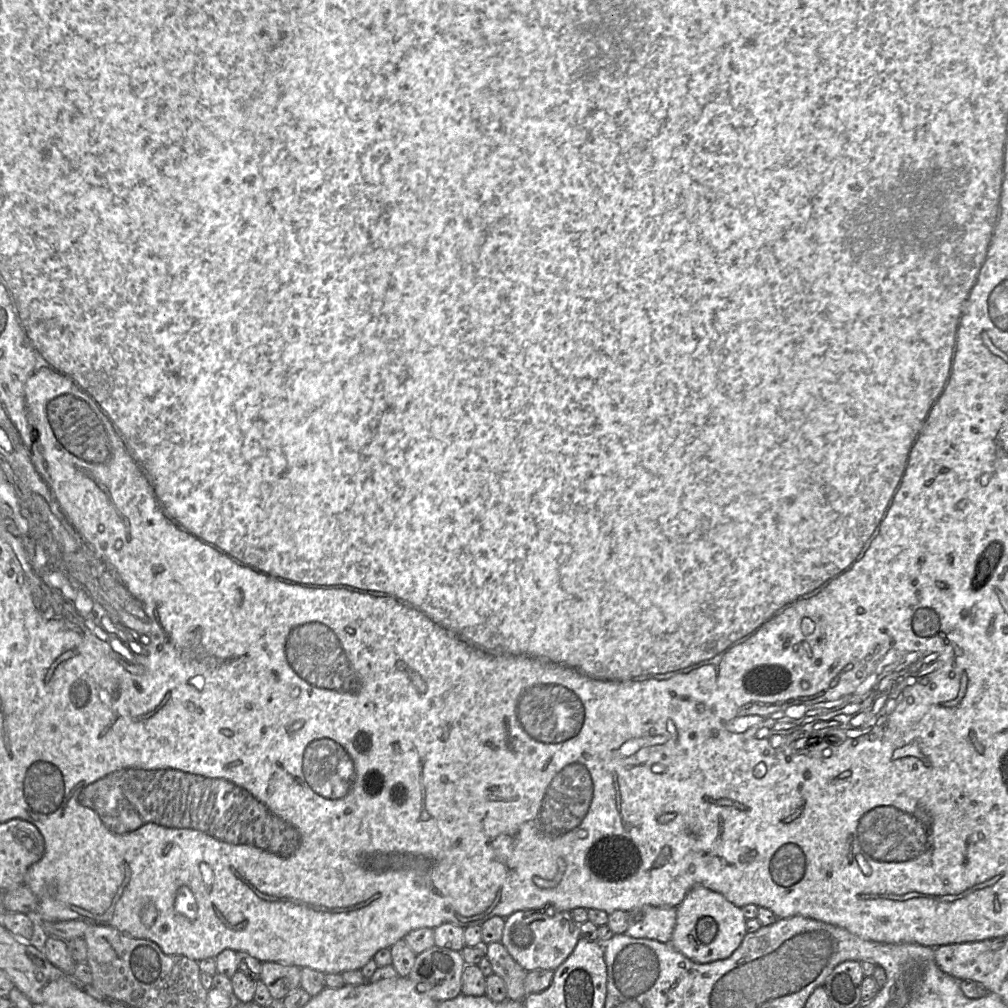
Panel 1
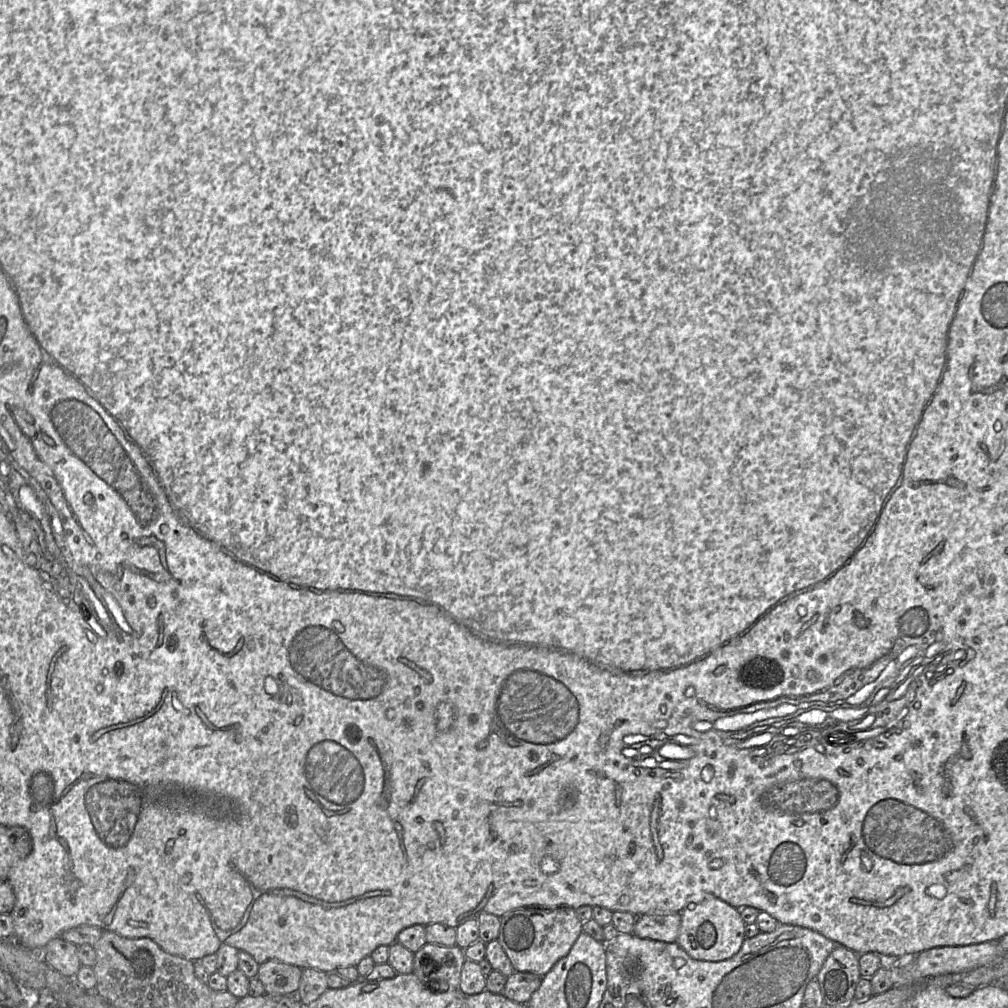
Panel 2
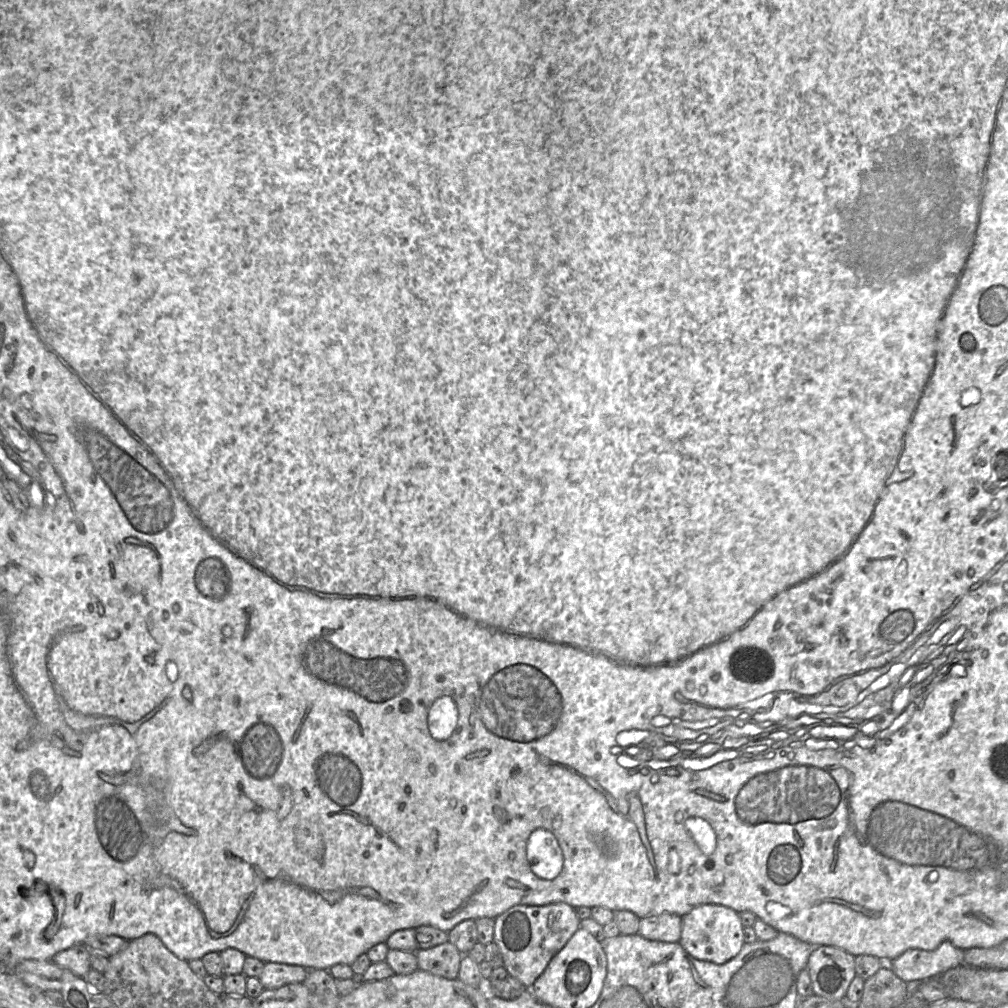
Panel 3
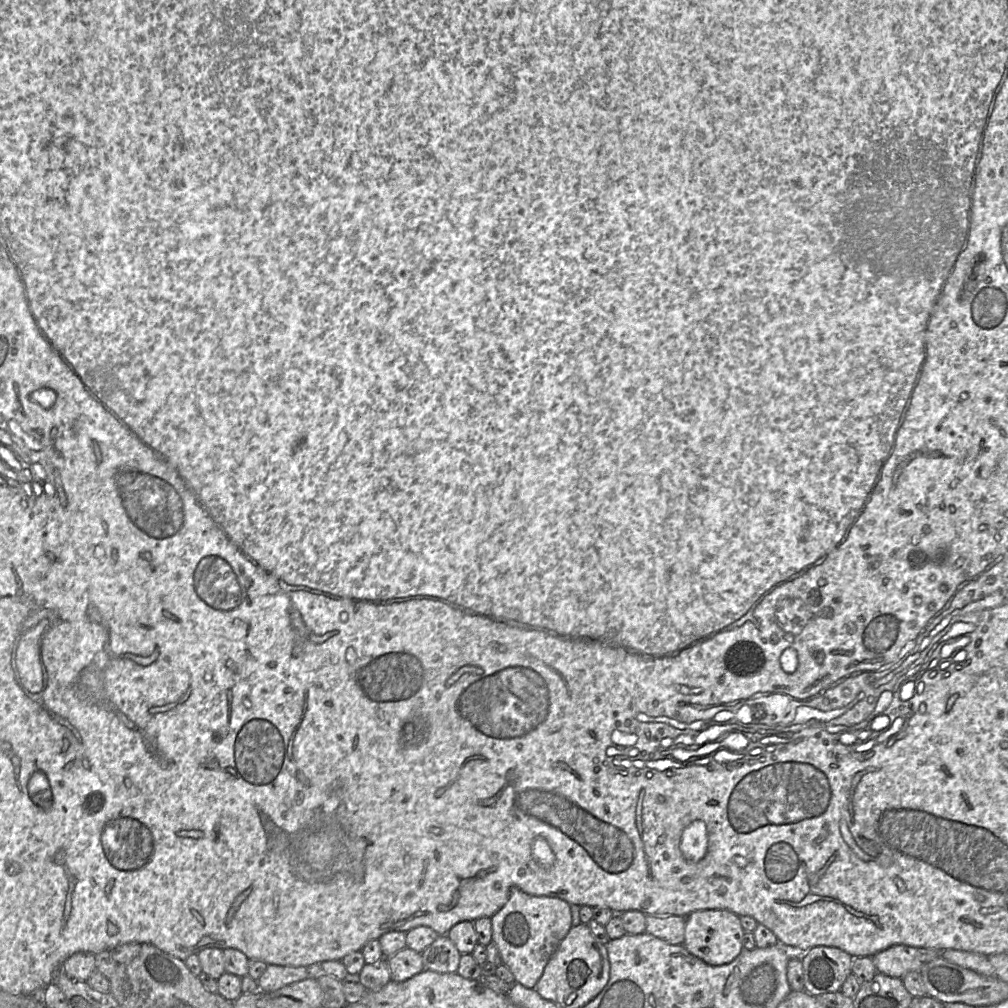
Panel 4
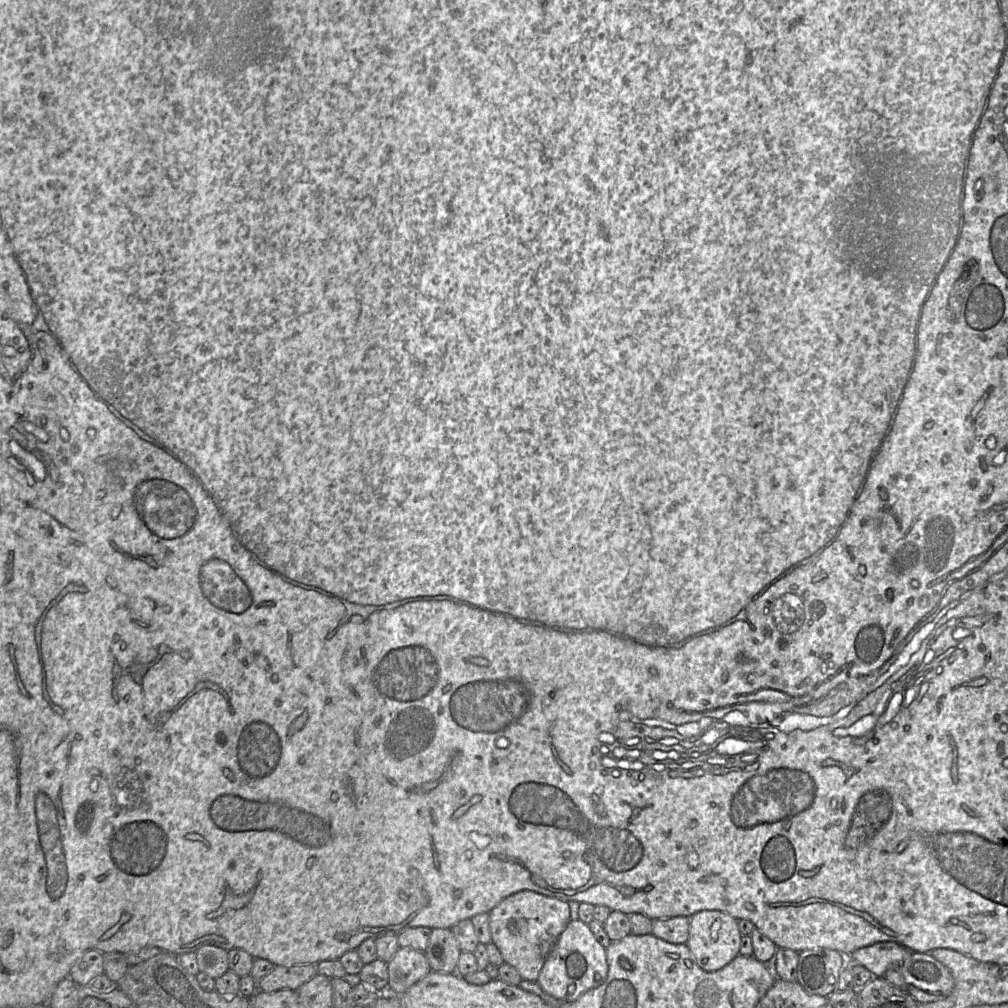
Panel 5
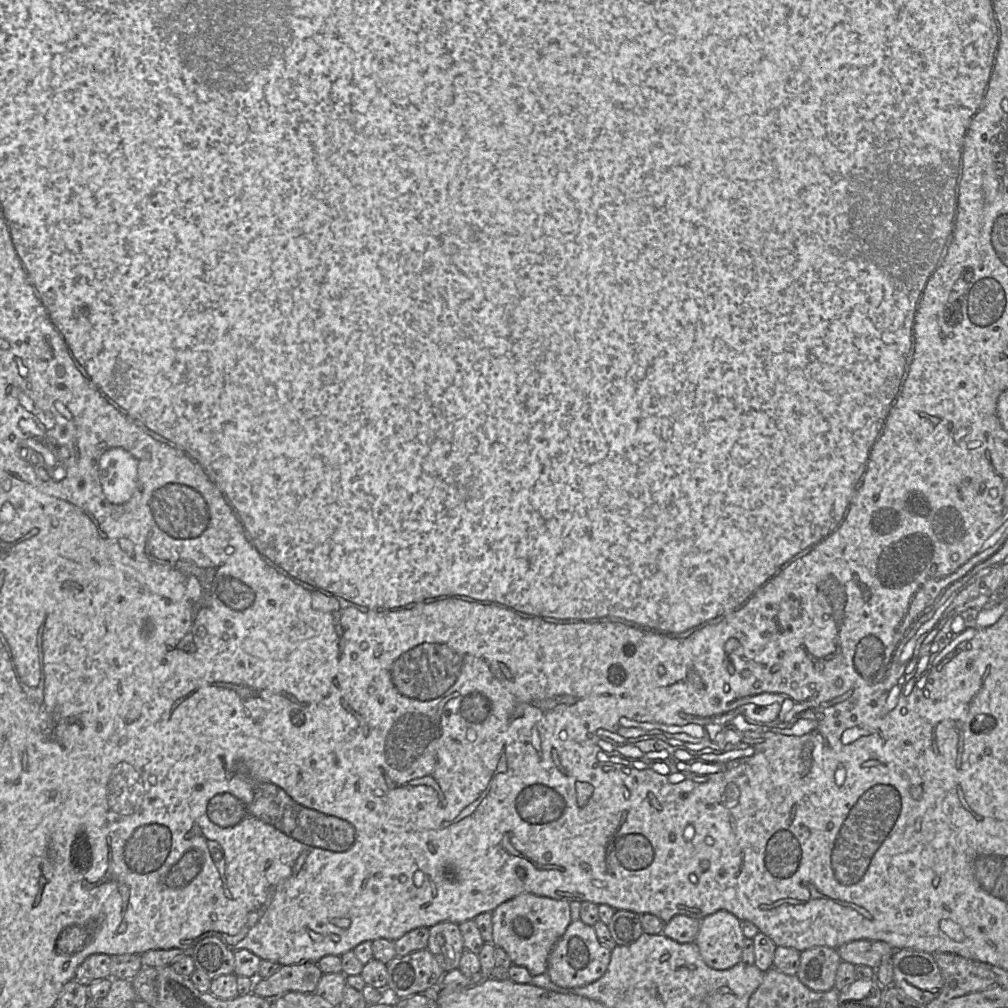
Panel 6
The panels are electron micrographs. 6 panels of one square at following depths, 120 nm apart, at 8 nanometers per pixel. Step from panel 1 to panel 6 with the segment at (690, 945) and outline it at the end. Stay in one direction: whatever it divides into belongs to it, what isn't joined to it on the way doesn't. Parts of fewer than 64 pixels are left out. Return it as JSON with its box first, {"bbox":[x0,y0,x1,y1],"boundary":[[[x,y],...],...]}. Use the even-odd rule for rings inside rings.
{"bbox":[695,910,745,970],"boundary":[[[719,910],[700,921],[695,943],[709,967],[725,970],[742,960],[745,936],[740,921],[727,910]]]}

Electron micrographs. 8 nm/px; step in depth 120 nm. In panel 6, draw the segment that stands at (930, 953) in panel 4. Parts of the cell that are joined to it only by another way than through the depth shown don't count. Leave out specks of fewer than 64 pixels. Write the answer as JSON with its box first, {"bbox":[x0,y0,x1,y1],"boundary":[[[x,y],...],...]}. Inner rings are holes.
{"bbox":[837,940,894,968],"boundary":[[[854,940],[838,947],[837,952],[844,962],[877,968],[884,956],[893,956],[894,949],[883,941]]]}

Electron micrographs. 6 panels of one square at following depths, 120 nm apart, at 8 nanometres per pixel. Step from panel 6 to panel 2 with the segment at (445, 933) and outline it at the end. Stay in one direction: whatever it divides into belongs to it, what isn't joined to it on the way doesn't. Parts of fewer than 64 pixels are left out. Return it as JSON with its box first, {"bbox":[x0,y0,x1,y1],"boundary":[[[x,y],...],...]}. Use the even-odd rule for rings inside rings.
{"bbox":[413,942,465,992],"boundary":[[[427,942],[414,953],[413,973],[434,992],[457,991],[465,960],[464,949],[457,945]]]}

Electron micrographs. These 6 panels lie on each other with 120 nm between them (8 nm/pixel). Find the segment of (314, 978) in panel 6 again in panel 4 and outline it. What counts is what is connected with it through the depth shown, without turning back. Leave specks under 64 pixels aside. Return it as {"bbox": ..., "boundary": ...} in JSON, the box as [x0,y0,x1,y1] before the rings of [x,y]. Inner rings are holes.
{"bbox":[257,965,316,993],"boundary":[[[267,965],[266,970],[257,980],[259,990],[266,993],[274,992],[292,983],[307,979],[310,975],[314,973],[314,970],[316,969],[311,969],[307,967]]]}

